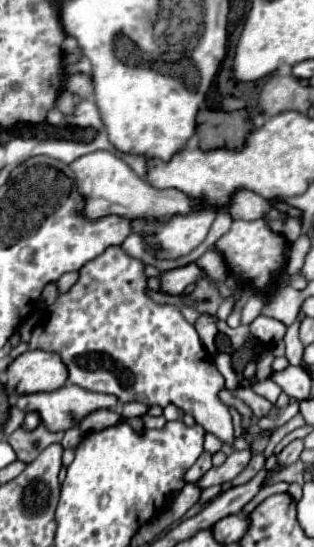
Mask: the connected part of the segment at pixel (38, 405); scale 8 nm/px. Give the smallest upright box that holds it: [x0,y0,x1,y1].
[17,385,117,433]

